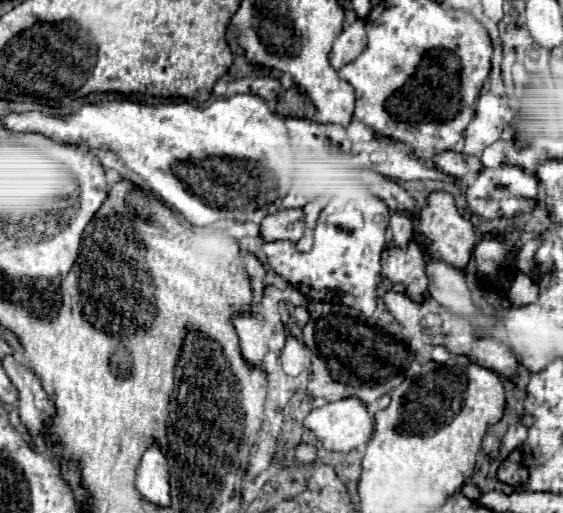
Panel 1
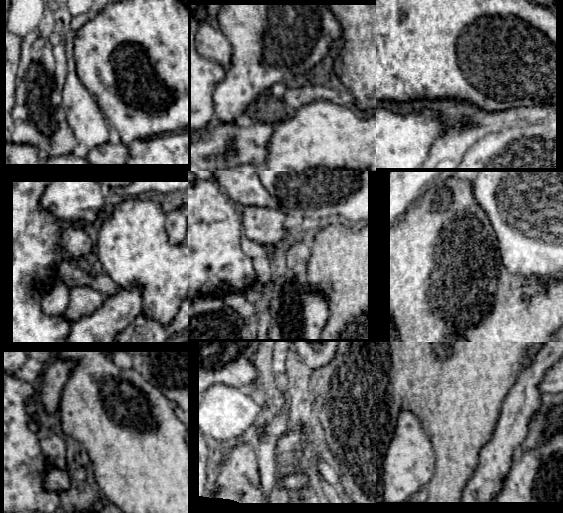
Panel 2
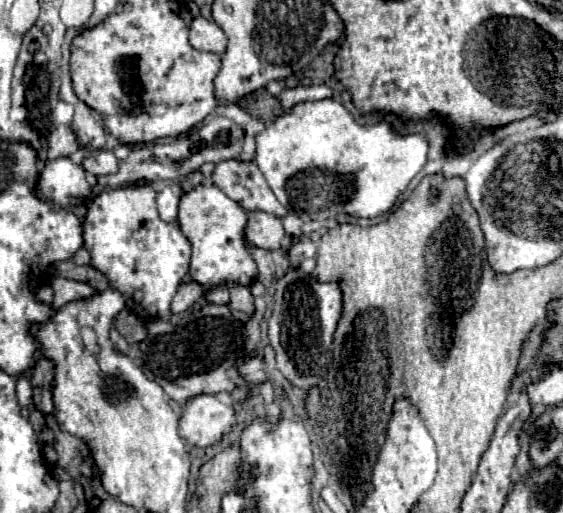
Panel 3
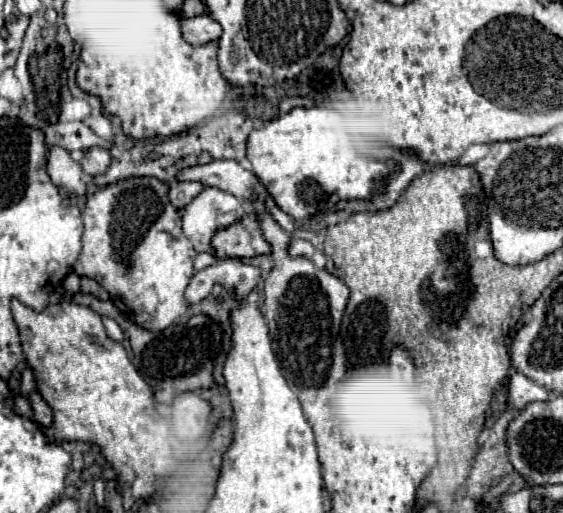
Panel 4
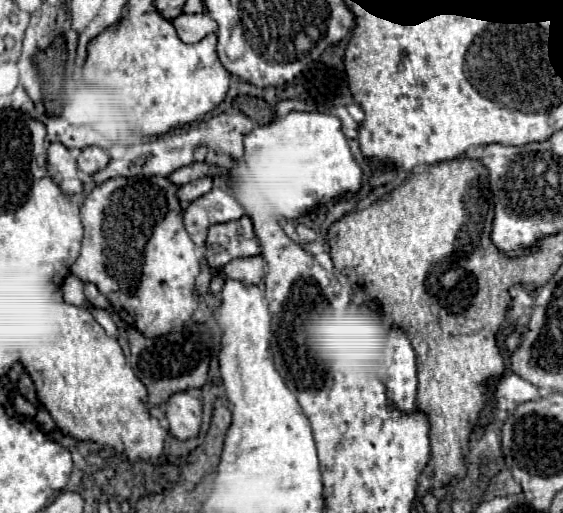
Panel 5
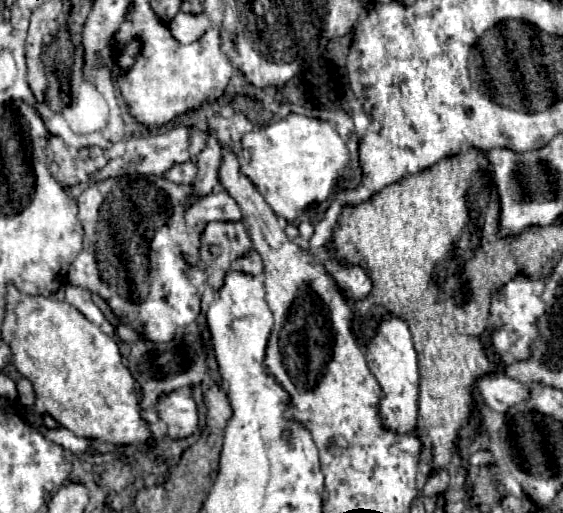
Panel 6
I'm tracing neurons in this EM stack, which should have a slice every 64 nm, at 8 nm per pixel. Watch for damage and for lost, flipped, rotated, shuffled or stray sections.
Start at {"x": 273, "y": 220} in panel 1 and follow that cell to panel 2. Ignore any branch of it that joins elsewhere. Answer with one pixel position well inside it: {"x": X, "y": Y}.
{"x": 264, "y": 226}

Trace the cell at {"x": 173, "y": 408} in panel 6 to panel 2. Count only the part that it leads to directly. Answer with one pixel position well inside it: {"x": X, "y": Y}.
{"x": 224, "y": 412}

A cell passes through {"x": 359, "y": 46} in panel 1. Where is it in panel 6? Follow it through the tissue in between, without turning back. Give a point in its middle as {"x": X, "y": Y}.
{"x": 186, "y": 28}

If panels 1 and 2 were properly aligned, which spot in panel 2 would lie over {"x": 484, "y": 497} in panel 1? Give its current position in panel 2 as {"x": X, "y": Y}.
{"x": 82, "y": 507}

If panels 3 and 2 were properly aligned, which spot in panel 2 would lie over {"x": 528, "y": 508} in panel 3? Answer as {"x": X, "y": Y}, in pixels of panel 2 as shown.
{"x": 529, "y": 497}

